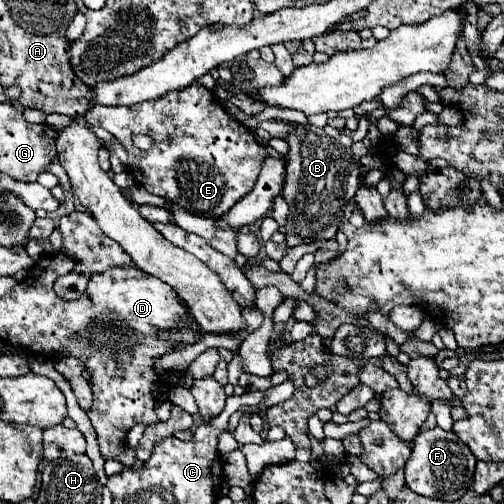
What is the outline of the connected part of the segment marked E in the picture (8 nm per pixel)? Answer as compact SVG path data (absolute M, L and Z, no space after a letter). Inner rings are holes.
M192 83L190 87L182 91L172 91L164 99L138 103L132 107L92 107L86 111L86 121L94 127L104 127L110 131L126 149L130 157L130 171L138 185L142 185L148 193L166 197L176 201L180 207L190 211L192 215L202 217L220 217L228 213L244 195L248 195L258 179L258 173L262 169L264 159L268 157L268 151L262 143L258 143L252 135L252 131L230 119L226 109L216 101L214 93L206 87ZM132 135L148 135L152 137L152 147L142 151L132 143Z

